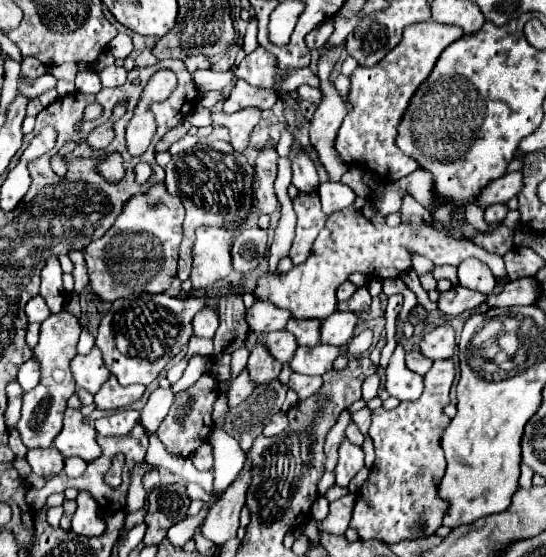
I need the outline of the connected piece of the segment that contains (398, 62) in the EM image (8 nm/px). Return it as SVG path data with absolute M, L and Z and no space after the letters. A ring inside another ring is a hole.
M433 20L411 24L403 30L401 42L373 68L355 68L347 96L351 110L347 112L335 140L337 156L343 162L355 164L357 168L367 170L385 182L397 182L399 178L419 168L413 158L405 156L395 146L397 126L411 96L415 94L417 86L429 76L439 54L461 36L463 32L459 26L447 26Z

